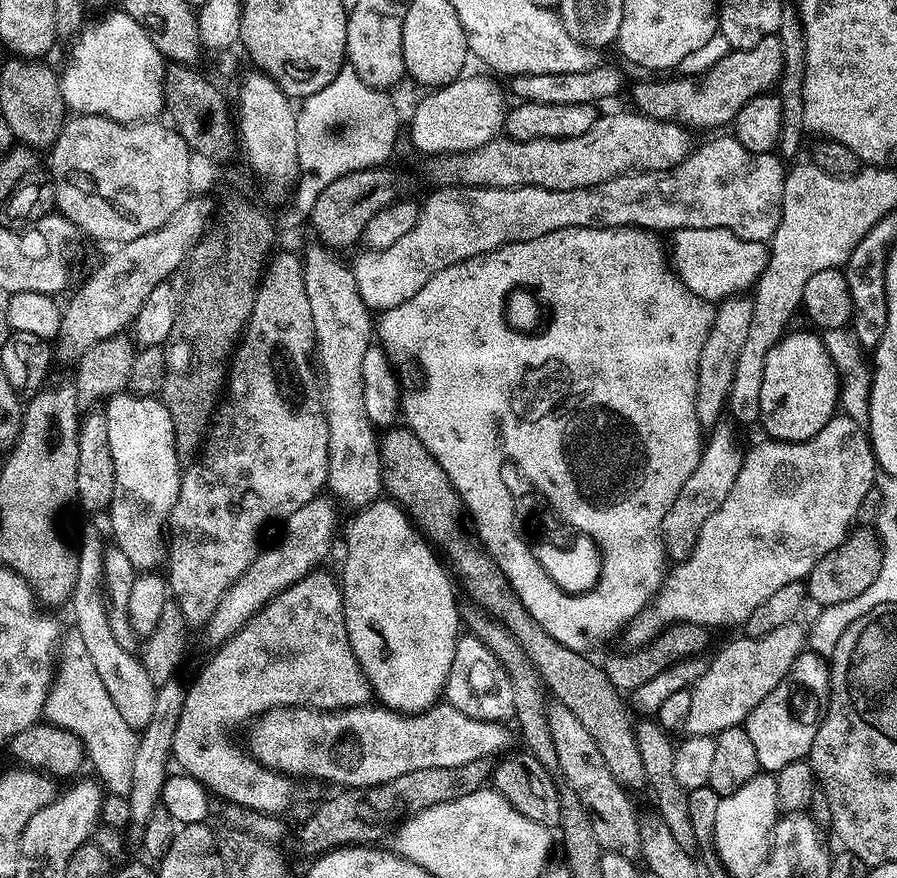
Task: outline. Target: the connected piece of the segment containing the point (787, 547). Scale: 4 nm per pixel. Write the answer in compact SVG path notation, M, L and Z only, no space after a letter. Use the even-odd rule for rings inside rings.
M837 414L833 416L830 422L826 422L826 426L822 426L822 430L818 430L818 434L814 434L805 440L786 442L785 440L764 438L761 441L761 444L756 444L752 449L747 449L744 452L742 470L738 470L738 478L734 482L734 490L730 490L730 494L726 494L726 502L722 502L722 506L718 506L718 510L714 510L714 514L710 514L710 518L706 518L692 552L673 567L676 568L673 572L671 569L665 575L664 583L660 585L660 591L652 597L648 606L641 609L635 617L628 620L622 632L624 633L625 642L628 643L625 645L632 648L642 648L645 644L652 641L655 636L660 635L669 624L703 624L709 630L728 628L731 624L743 626L750 618L750 614L754 614L754 610L758 606L762 606L762 602L766 602L766 598L770 598L770 594L774 594L781 586L786 586L795 580L803 581L812 573L814 566L821 558L826 554L830 554L830 550L834 550L847 538L856 520L856 511L860 509L862 498L866 498L866 494L875 485L878 471L876 456L872 453L872 445L867 431L862 425L854 422L849 416Z

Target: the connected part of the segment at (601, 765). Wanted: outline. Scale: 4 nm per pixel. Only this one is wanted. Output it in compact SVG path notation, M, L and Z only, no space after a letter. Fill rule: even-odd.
M549 703L546 713L550 738L554 740L554 750L558 754L559 775L570 782L570 790L578 794L578 802L582 802L590 814L600 847L605 852L635 857L640 851L640 823L638 815L632 810L632 800L628 797L631 795L617 782L614 774L610 774L610 766L606 766L606 758L602 758L602 750L598 750L589 731L566 706Z

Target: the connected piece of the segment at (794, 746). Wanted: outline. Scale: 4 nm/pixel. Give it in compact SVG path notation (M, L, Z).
M804 650L790 665L788 673L764 698L758 706L754 706L742 726L746 734L750 734L750 742L754 746L754 754L758 754L758 762L765 773L775 774L790 766L790 762L798 762L807 757L812 749L814 734L818 734L818 726L824 718L828 707L828 674L830 668L825 657L817 656L811 650Z

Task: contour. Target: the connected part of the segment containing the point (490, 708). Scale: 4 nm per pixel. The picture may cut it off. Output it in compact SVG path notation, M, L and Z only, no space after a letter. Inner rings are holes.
M470 634L461 635L456 641L454 662L450 662L446 700L470 718L491 722L508 722L513 719L514 690L510 686L507 670L486 645Z

